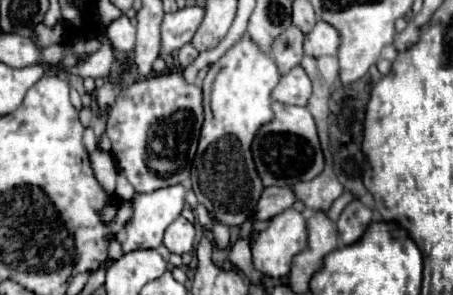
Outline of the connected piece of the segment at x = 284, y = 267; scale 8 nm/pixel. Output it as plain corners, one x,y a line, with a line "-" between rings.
287,208
269,226
257,234
253,244
253,264
257,270
271,278
289,274
291,260
307,246
305,218
295,208

